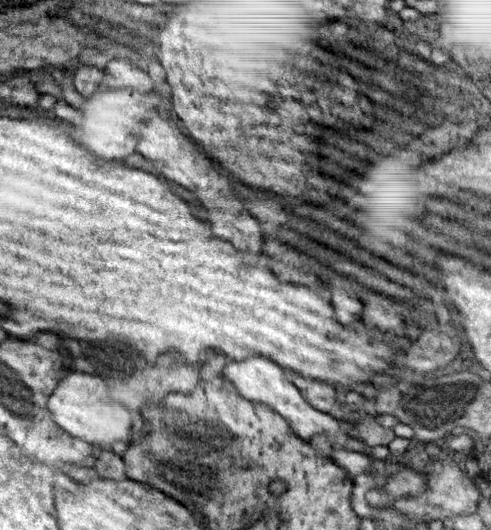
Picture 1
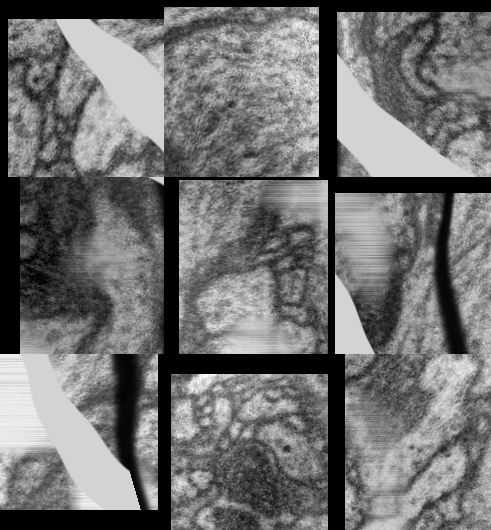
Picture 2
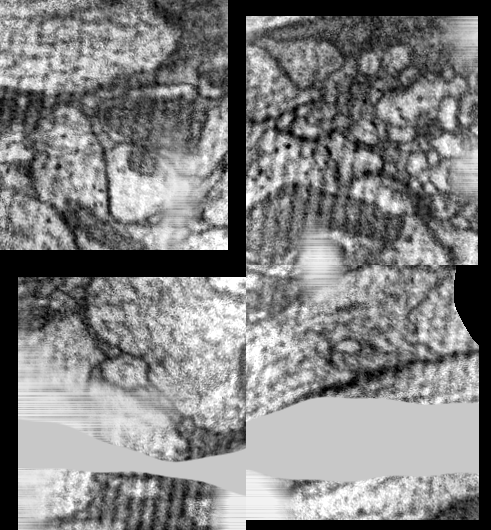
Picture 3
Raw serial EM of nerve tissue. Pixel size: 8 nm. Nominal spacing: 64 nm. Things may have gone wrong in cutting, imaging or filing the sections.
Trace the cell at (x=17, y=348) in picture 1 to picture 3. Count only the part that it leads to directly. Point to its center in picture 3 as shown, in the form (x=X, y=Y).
(x=70, y=175)

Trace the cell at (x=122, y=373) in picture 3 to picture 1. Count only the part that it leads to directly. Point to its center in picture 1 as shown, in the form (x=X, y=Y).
(x=119, y=73)

